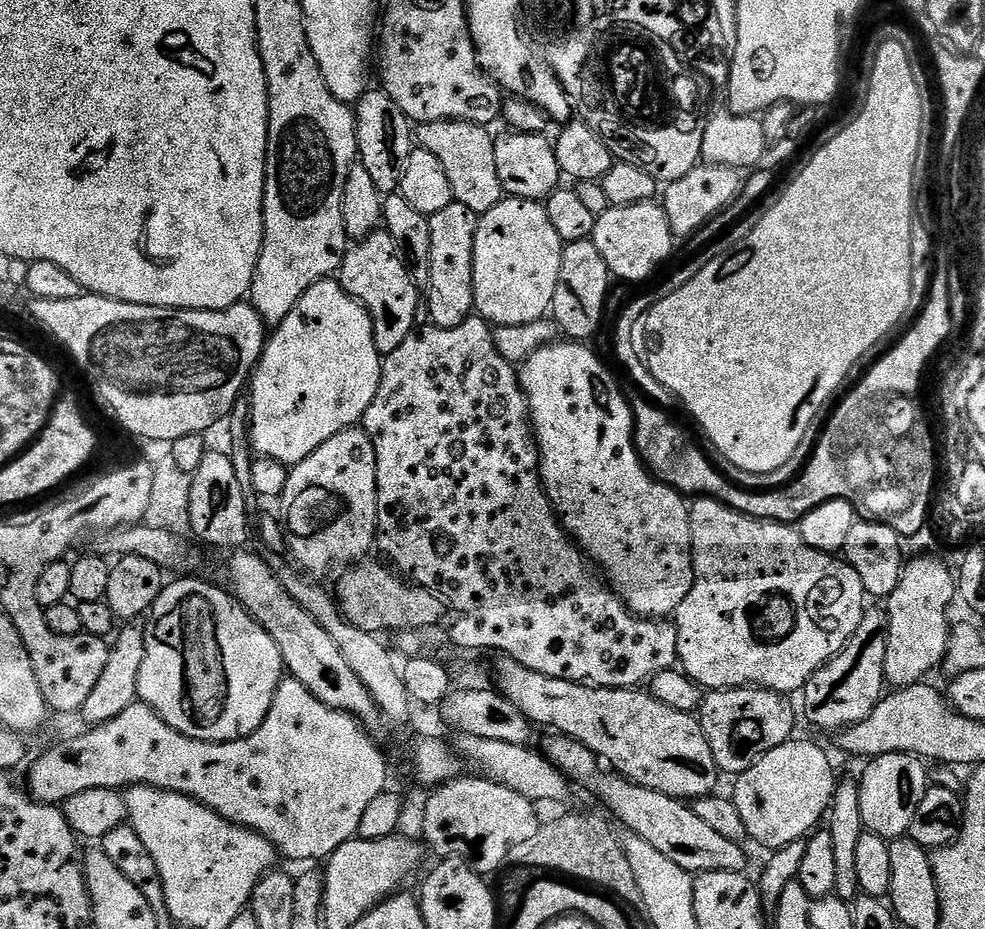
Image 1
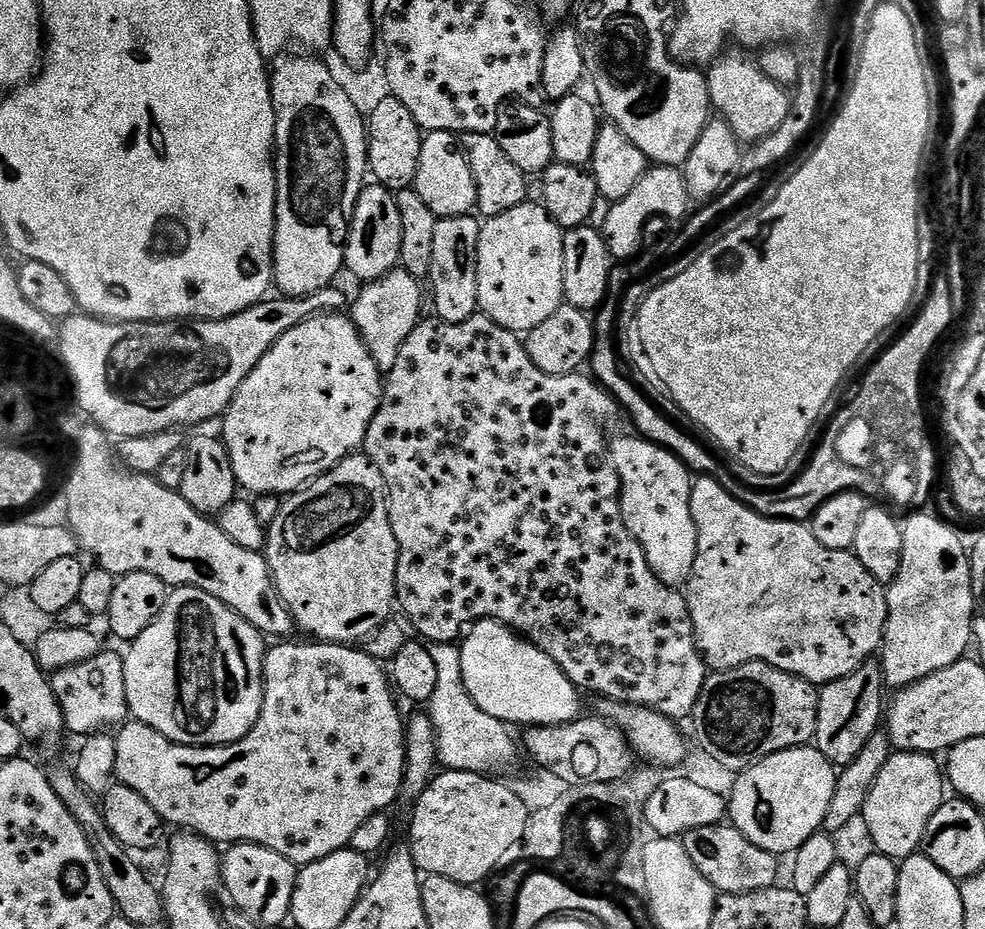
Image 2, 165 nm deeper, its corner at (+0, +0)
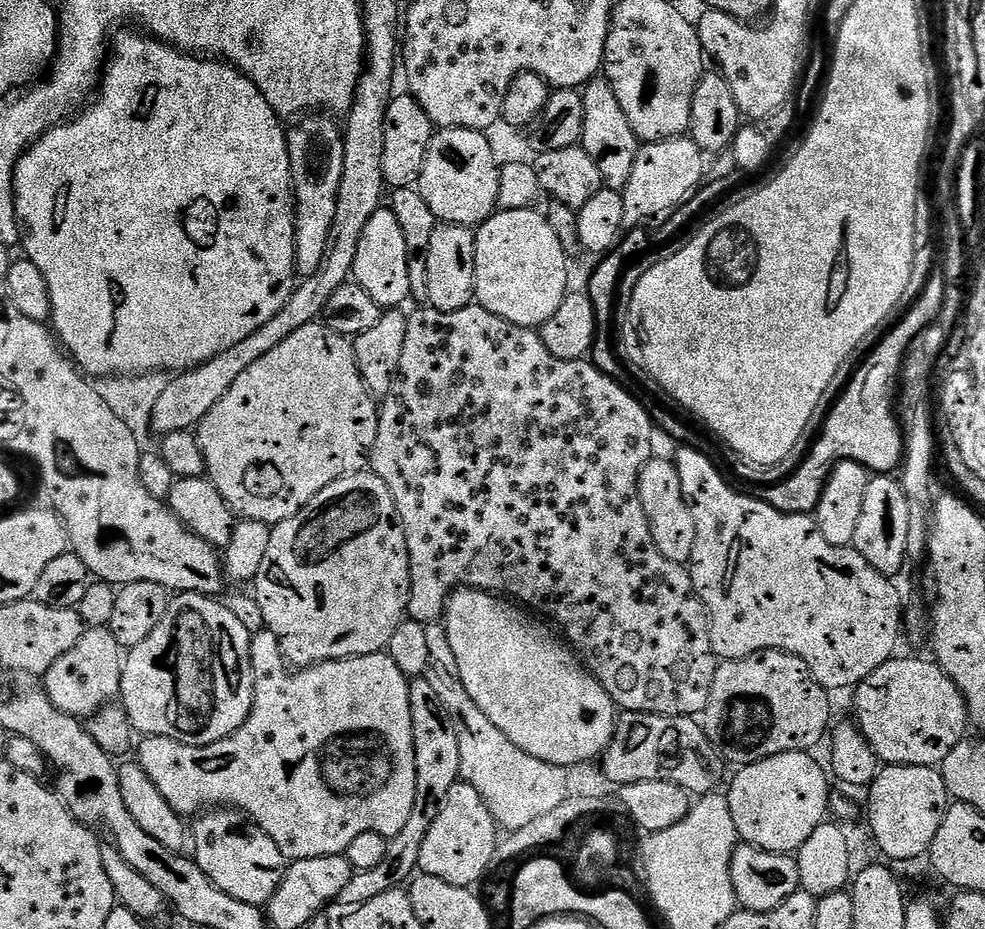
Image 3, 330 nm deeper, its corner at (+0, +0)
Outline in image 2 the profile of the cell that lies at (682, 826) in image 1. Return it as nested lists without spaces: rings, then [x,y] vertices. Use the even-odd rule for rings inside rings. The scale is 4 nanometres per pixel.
[[[715,824],[712,828],[688,832],[682,837],[682,843],[686,854],[690,854],[690,862],[702,870],[702,878],[710,881],[717,893],[746,894],[777,887],[781,861],[762,850],[762,846],[754,846],[737,828]]]

